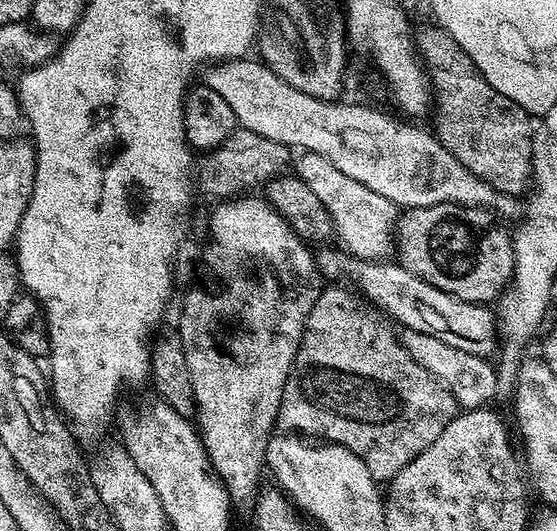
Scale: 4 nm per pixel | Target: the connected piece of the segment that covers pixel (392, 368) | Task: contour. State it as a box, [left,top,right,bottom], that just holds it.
[277,283,457,483]

